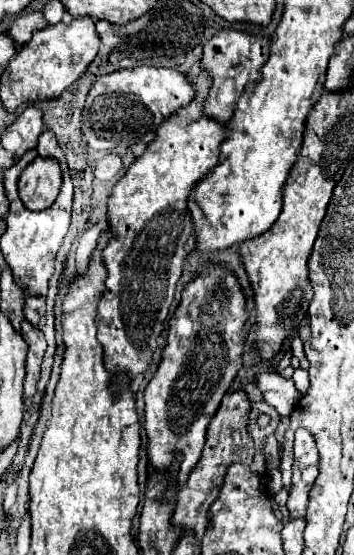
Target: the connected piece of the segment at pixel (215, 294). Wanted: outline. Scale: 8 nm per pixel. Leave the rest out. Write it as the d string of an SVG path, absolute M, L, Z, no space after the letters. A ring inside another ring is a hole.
M208 267L200 277L190 281L170 321L168 345L162 351L162 363L144 389L148 465L154 471L166 473L170 465L178 461L178 489L190 475L190 469L198 463L206 429L232 379L242 367L242 329L248 319L244 305L244 295L236 277L222 267ZM188 299L194 301L188 305Z

